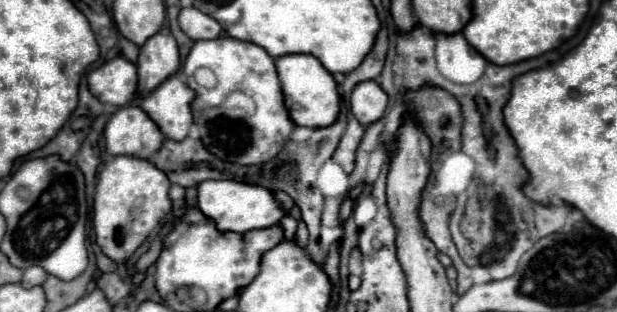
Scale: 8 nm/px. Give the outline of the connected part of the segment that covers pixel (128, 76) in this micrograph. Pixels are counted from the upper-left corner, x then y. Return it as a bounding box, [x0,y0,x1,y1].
[87,57,137,107]

